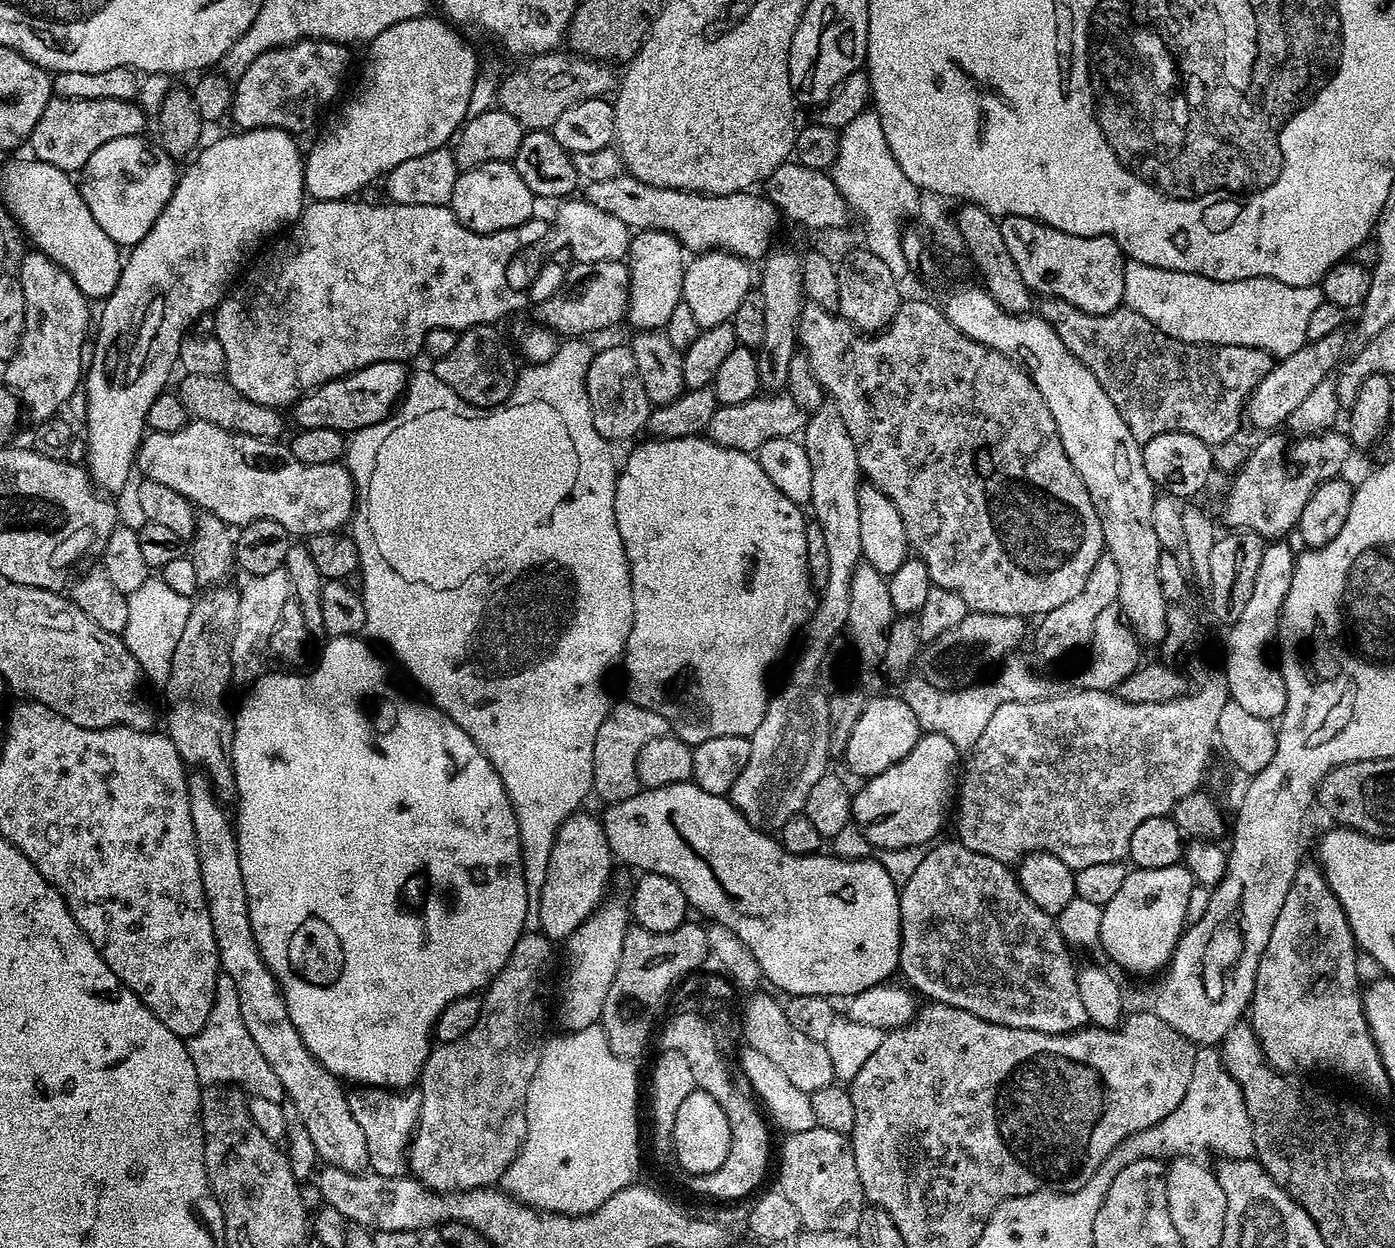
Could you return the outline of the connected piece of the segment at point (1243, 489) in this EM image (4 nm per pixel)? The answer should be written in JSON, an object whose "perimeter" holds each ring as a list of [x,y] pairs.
{"perimeter":[[[1325,430],[1319,434],[1304,434],[1299,438],[1292,438],[1296,440],[1287,440],[1284,436],[1276,436],[1280,434],[1264,434],[1260,441],[1257,442],[1253,448],[1245,455],[1243,464],[1240,465],[1238,471],[1231,477],[1232,489],[1228,492],[1228,498],[1224,502],[1224,524],[1223,527],[1228,530],[1243,530],[1246,532],[1256,532],[1259,536],[1265,538],[1284,538],[1288,533],[1295,529],[1299,525],[1302,518],[1302,510],[1306,506],[1306,502],[1310,498],[1310,494],[1314,489],[1318,487],[1322,482],[1327,480],[1335,480],[1341,475],[1340,472],[1348,464],[1348,455],[1354,452],[1352,442],[1348,439],[1347,435],[1343,431],[1336,432],[1337,430]]]}

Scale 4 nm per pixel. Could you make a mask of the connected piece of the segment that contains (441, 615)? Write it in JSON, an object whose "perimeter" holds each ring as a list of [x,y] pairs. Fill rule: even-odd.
{"perimeter":[[[568,338],[557,347],[556,353],[541,364],[531,364],[521,367],[516,377],[516,385],[512,391],[512,401],[507,404],[501,404],[499,408],[493,408],[485,411],[482,408],[475,408],[473,404],[467,404],[462,398],[455,396],[446,386],[446,382],[442,382],[442,378],[436,376],[435,371],[420,368],[417,372],[413,371],[408,377],[408,391],[403,400],[400,401],[397,409],[392,415],[387,416],[382,422],[378,422],[374,426],[366,426],[362,430],[351,433],[350,439],[346,444],[346,467],[350,475],[352,475],[352,483],[358,489],[359,495],[356,497],[352,519],[350,521],[350,535],[352,541],[358,546],[358,558],[360,559],[359,571],[362,573],[362,595],[372,596],[372,584],[384,584],[384,596],[388,596],[388,592],[392,592],[392,584],[396,584],[396,588],[400,588],[400,584],[404,584],[404,576],[408,576],[408,584],[412,584],[412,588],[416,588],[416,580],[420,580],[420,588],[424,588],[424,584],[428,584],[428,588],[432,588],[432,592],[428,592],[428,600],[416,600],[416,604],[420,604],[420,608],[416,608],[416,652],[432,652],[432,656],[416,656],[416,652],[404,652],[404,656],[408,656],[403,667],[406,672],[416,679],[416,684],[425,692],[427,699],[431,701],[440,711],[445,712],[452,721],[458,726],[462,726],[462,730],[466,730],[466,734],[470,734],[470,738],[474,738],[474,746],[478,746],[478,750],[482,750],[482,754],[486,754],[486,758],[490,762],[490,766],[494,766],[494,770],[498,774],[498,778],[502,778],[502,786],[506,786],[506,794],[512,803],[512,809],[516,815],[518,822],[518,834],[520,835],[520,853],[522,854],[522,866],[524,867],[524,877],[526,878],[526,922],[524,923],[525,932],[540,931],[540,915],[538,914],[538,906],[542,898],[542,886],[546,882],[546,866],[550,866],[550,850],[554,850],[554,842],[556,835],[560,829],[565,817],[571,815],[581,807],[580,804],[592,792],[592,775],[594,774],[594,738],[598,734],[598,726],[602,726],[602,722],[608,716],[610,707],[610,699],[608,700],[608,692],[604,689],[604,675],[608,672],[608,667],[612,663],[619,661],[624,655],[624,647],[626,646],[626,638],[630,634],[630,626],[634,622],[634,594],[632,593],[632,571],[628,565],[626,558],[626,550],[622,546],[622,534],[618,534],[618,522],[614,518],[614,490],[616,489],[616,477],[618,475],[618,464],[612,461],[612,452],[609,445],[606,443],[602,434],[596,433],[594,426],[594,418],[590,410],[590,398],[586,390],[586,374],[588,367],[594,355],[594,348],[588,345],[589,341],[584,338]],[[424,640],[436,640],[436,648],[424,648]]]}

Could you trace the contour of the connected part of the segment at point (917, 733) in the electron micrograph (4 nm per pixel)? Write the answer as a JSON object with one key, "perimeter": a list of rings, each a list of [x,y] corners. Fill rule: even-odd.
{"perimeter":[[[876,694],[865,699],[864,709],[858,717],[858,723],[850,734],[850,742],[846,742],[843,763],[848,763],[848,768],[860,778],[871,778],[882,774],[890,766],[894,766],[920,741],[922,727],[920,720],[915,716],[913,710],[899,695],[884,696]]]}

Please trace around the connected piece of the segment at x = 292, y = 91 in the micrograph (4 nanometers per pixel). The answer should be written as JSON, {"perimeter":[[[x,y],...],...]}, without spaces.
{"perimeter":[[[299,40],[297,44],[288,44],[285,48],[272,48],[268,52],[263,52],[258,58],[254,58],[254,62],[250,62],[250,66],[246,70],[246,74],[242,74],[235,81],[234,91],[232,94],[232,107],[230,109],[230,120],[237,124],[237,129],[254,129],[254,128],[280,128],[291,134],[299,134],[304,132],[316,120],[316,115],[335,98],[340,92],[340,83],[344,80],[344,75],[348,72],[348,52],[349,49],[343,44],[336,44],[333,40]]]}

